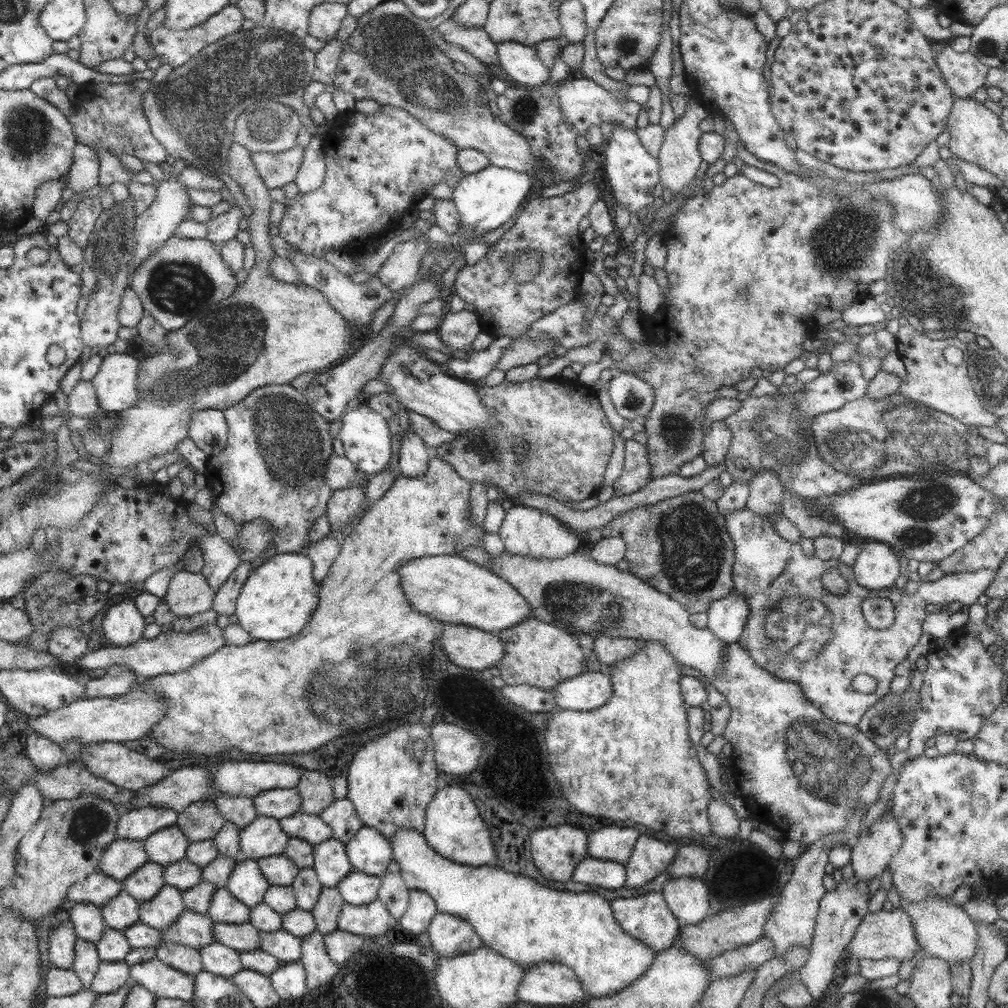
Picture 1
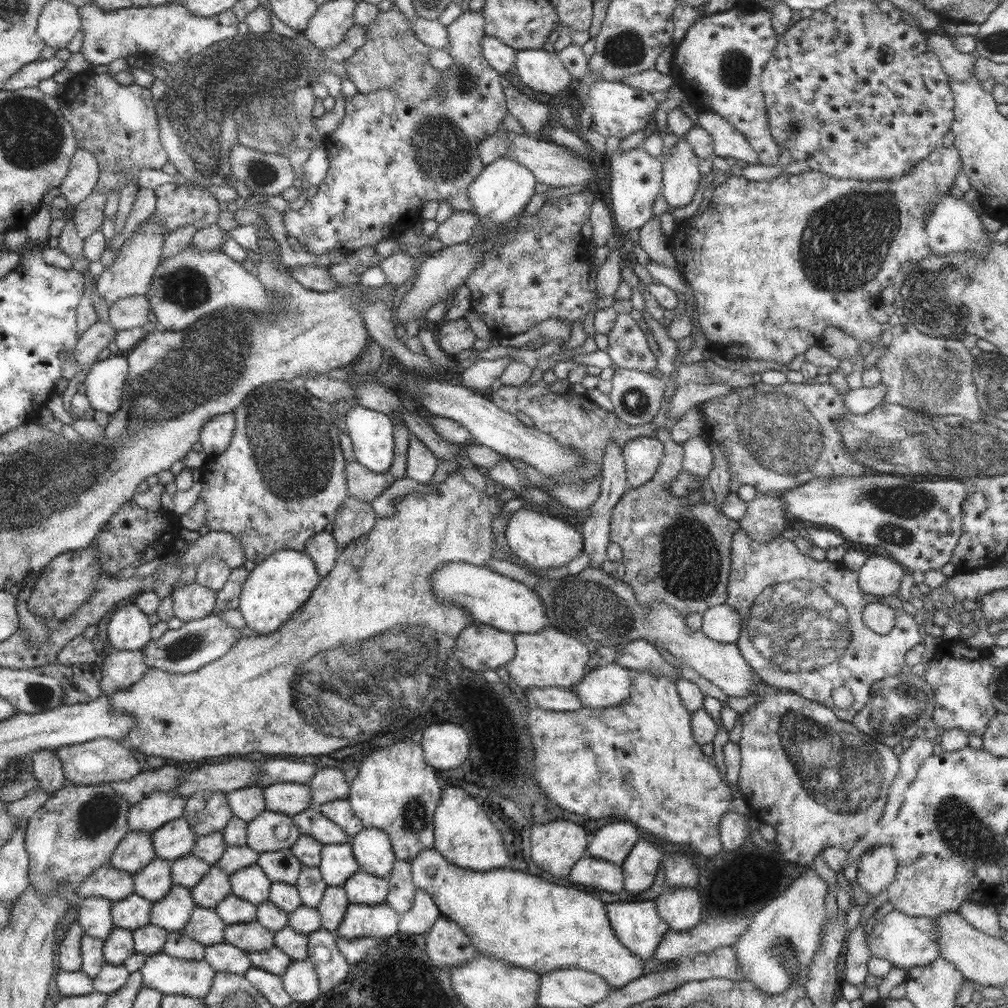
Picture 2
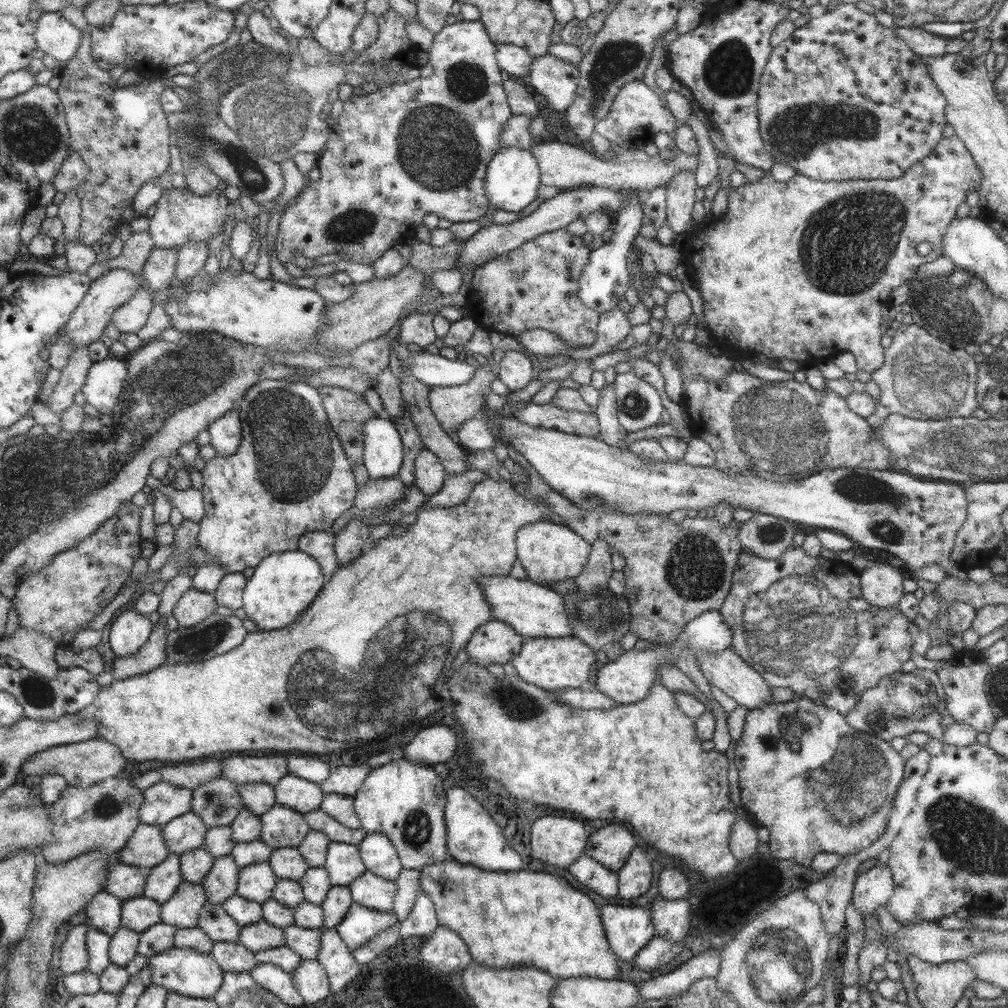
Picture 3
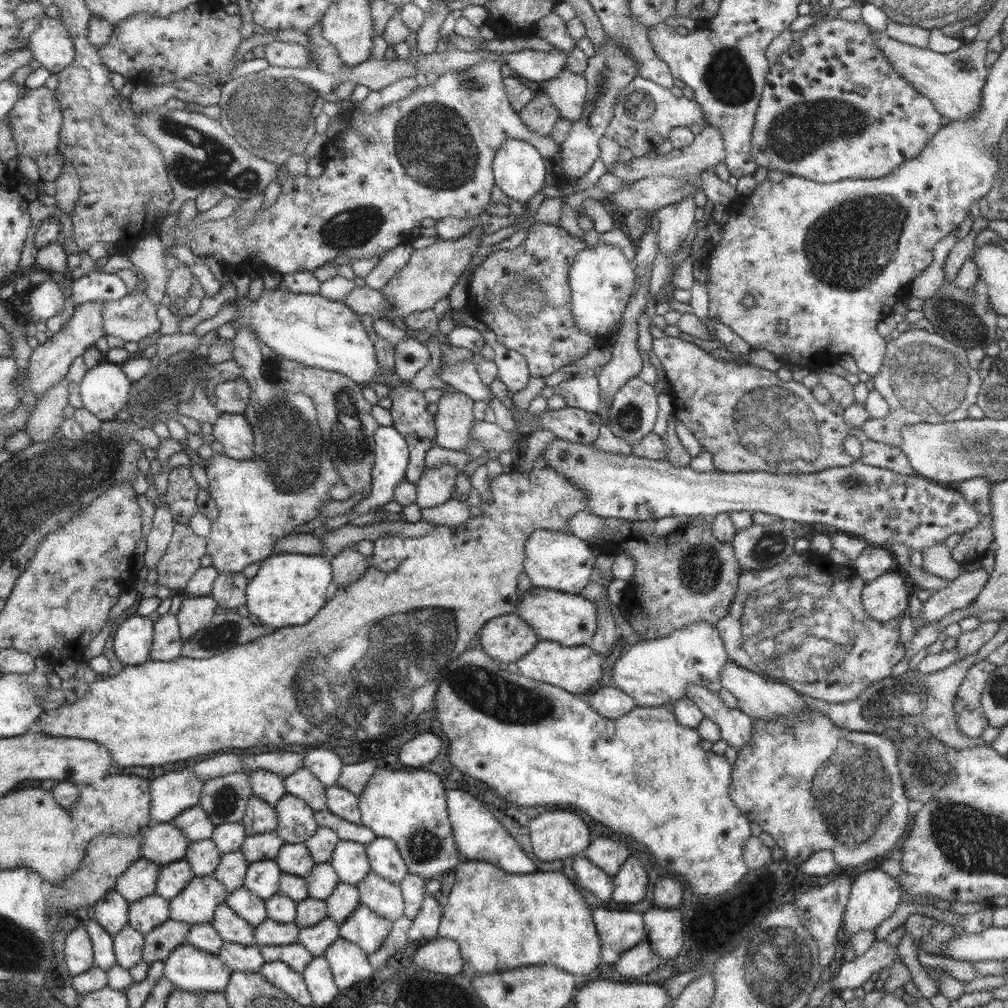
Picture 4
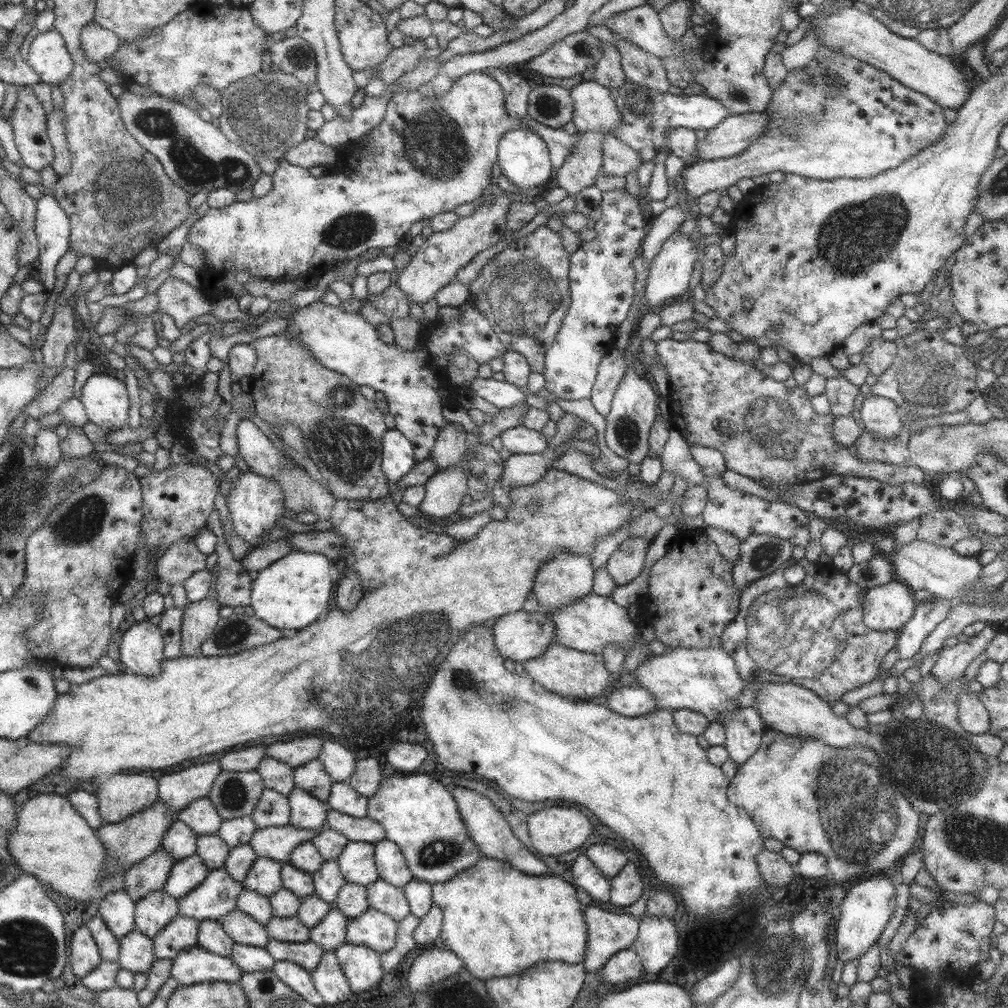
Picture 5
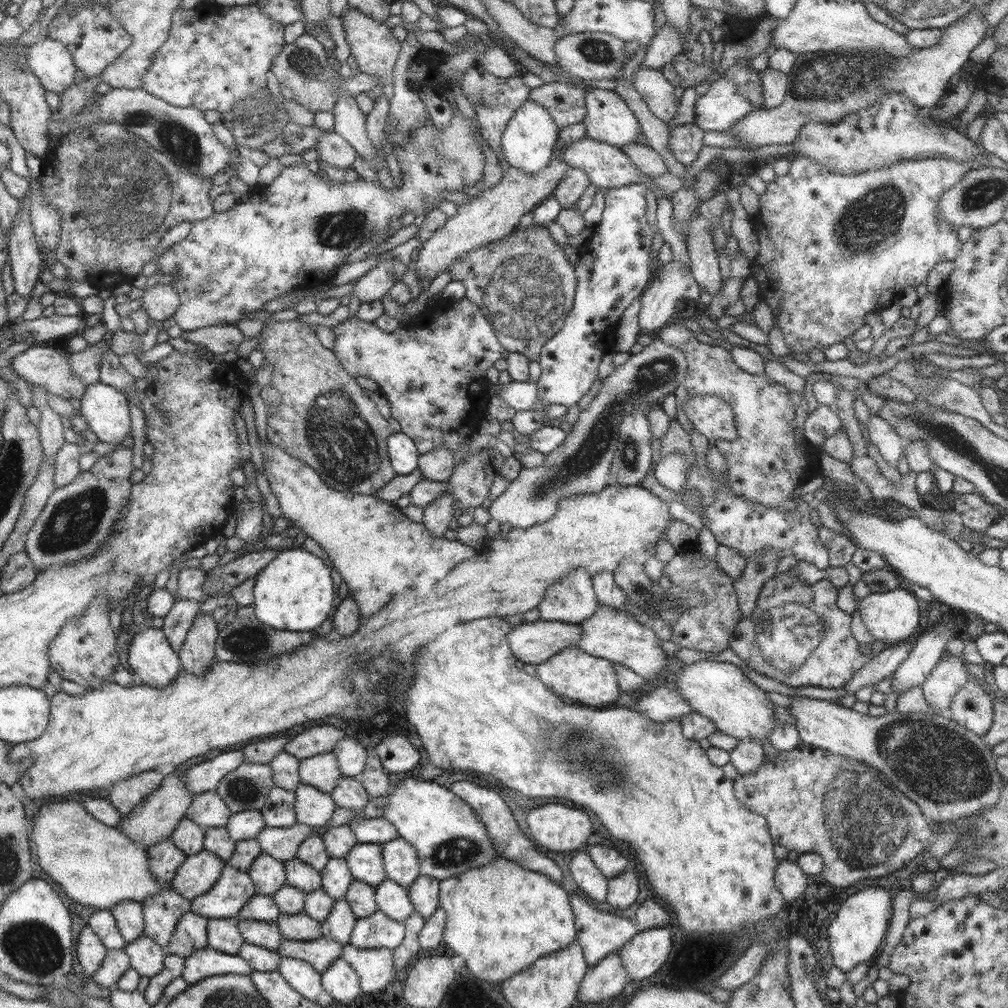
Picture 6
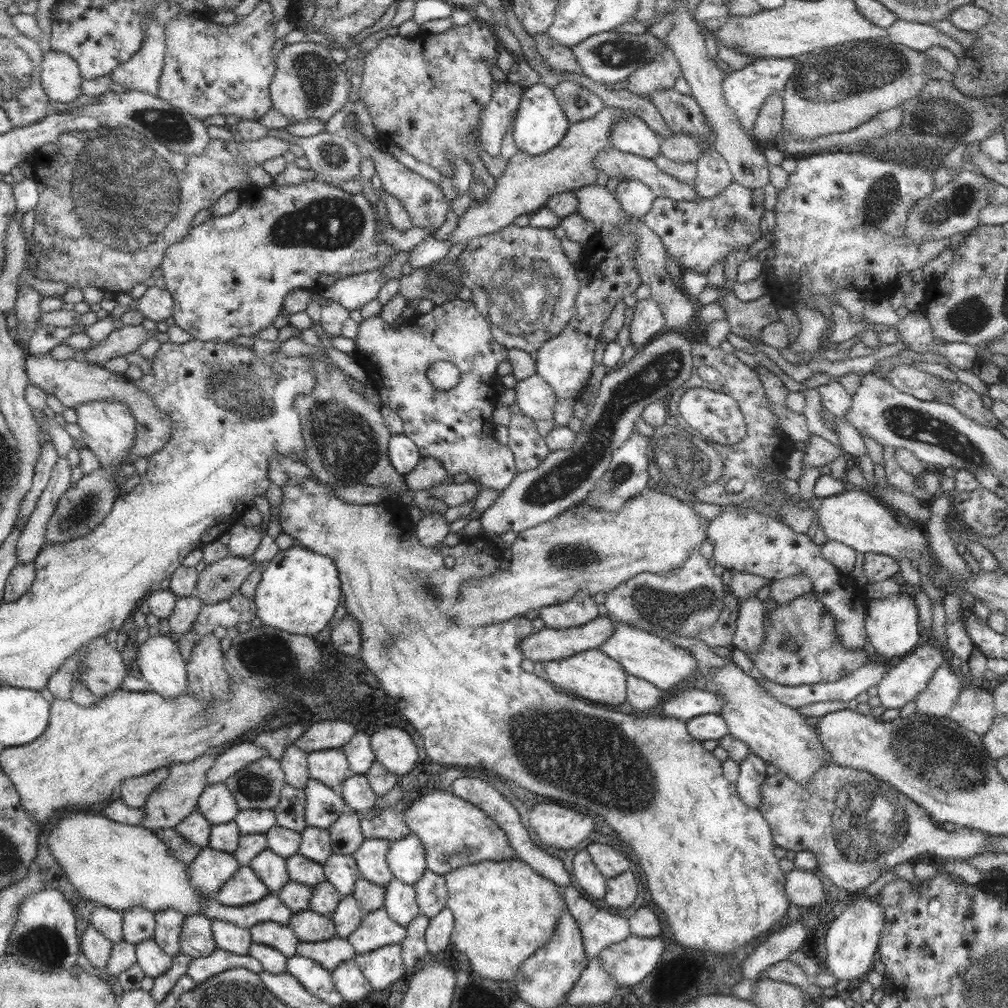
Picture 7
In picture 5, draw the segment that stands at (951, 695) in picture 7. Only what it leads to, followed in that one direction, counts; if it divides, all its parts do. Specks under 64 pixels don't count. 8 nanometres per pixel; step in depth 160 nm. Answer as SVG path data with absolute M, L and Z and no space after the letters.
M986 624L974 637L964 638L954 646L941 648L930 673L942 683L958 679L964 674L967 665L984 652L995 635L995 630Z

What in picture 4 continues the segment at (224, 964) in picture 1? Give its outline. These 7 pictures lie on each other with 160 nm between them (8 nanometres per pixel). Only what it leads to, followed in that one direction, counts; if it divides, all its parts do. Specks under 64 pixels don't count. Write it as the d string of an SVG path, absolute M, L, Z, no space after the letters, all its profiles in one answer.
M223 941L216 956L232 971L257 973L264 963L257 945L243 946Z

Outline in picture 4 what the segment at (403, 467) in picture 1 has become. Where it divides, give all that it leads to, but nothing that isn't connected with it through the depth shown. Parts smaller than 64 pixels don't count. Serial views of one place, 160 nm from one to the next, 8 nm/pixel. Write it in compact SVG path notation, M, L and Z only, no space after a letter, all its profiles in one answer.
M450 464L425 467L421 478L414 485L415 504L420 508L431 508L451 499L455 477L459 474Z

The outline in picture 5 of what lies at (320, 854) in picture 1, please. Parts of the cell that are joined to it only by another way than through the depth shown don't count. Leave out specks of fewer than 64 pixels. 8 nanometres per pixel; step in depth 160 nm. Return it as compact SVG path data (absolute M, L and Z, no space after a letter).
M347 841L338 854L336 863L347 883L368 887L379 879L372 844Z

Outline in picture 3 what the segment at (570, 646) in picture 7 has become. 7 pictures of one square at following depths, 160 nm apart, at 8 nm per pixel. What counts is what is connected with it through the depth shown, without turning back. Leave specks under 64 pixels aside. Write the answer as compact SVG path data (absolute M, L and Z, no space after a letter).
M489 620L478 626L463 649L471 664L483 667L488 664L502 665L519 654L523 639L509 624Z

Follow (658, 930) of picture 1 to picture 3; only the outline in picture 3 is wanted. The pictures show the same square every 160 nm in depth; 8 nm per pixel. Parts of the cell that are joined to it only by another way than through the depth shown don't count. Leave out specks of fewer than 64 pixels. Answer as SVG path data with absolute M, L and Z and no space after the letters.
M602 906L602 919L610 948L620 960L631 960L656 936L645 906Z

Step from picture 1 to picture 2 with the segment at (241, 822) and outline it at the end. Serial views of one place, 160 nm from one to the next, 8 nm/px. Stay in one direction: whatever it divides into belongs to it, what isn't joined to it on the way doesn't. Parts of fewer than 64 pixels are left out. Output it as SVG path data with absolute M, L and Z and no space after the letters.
M257 786L239 788L226 794L231 813L235 818L249 823L266 811L265 794Z

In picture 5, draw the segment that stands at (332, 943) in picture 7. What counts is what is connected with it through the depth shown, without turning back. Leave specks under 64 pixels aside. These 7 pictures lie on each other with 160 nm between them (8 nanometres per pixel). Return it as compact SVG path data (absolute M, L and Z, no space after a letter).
M270 939L264 949L274 961L291 961L306 969L307 972L311 972L318 966L324 951L318 944L309 940L290 943Z

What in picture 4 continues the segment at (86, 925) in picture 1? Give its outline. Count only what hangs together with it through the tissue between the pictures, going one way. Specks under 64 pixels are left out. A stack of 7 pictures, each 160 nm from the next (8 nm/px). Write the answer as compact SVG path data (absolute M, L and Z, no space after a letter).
M118 891L109 892L94 906L96 921L113 937L129 926L131 903Z

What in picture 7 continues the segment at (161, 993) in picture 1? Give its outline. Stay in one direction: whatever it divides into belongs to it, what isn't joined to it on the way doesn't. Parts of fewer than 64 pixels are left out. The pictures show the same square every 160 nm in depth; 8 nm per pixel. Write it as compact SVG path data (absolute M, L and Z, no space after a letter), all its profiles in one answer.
M215 948L213 952L203 958L191 959L187 965L186 975L193 982L203 983L214 975L230 971L233 968L245 968L249 972L258 973L263 971L258 960L249 955L231 954Z

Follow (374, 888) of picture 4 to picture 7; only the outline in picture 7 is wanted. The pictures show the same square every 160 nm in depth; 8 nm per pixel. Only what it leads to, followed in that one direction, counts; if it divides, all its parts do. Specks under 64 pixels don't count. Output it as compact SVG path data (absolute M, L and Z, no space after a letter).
M392 878L384 886L385 896L382 907L392 921L402 925L403 928L417 918L421 912L418 902L415 901L415 892L412 885L403 884L403 881Z

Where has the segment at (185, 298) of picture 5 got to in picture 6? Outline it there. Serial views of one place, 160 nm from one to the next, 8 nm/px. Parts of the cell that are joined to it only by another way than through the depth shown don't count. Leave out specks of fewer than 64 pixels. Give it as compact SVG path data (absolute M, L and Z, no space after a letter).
M160 281L142 296L142 306L153 321L164 321L177 311L179 296L171 283Z

